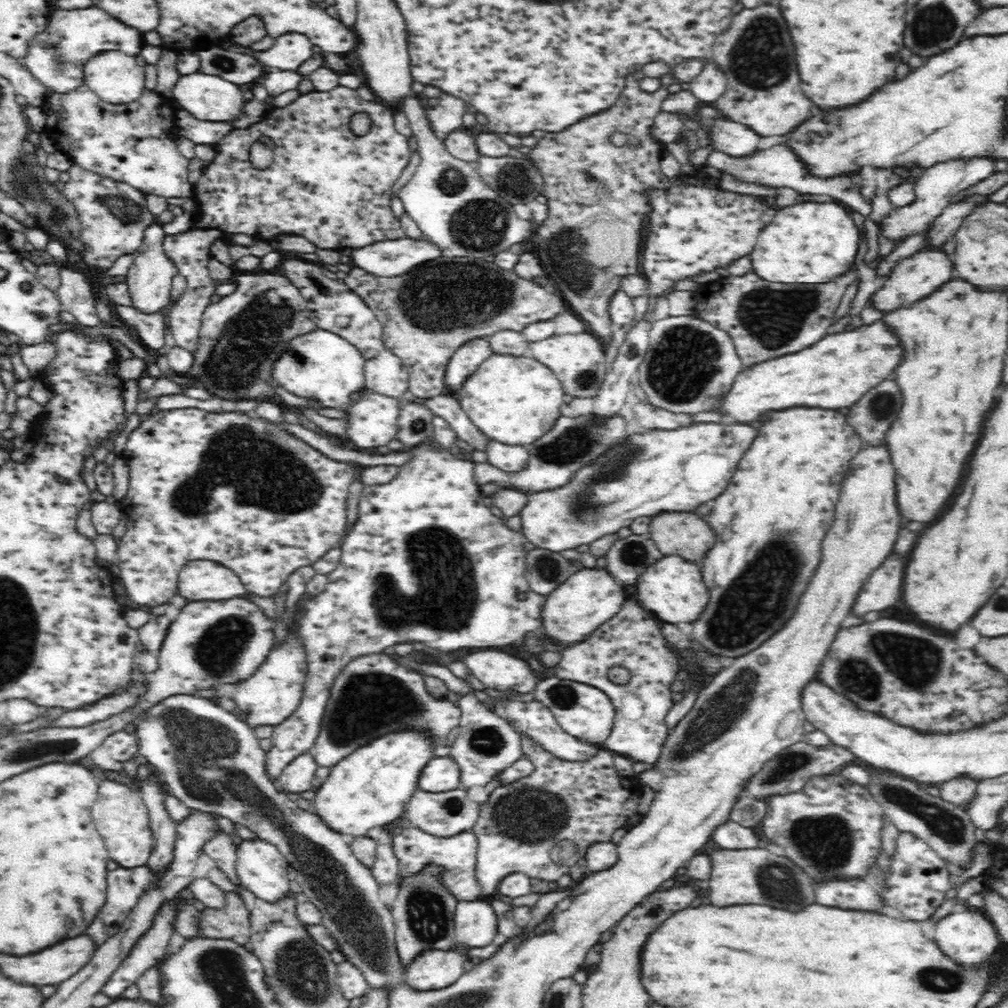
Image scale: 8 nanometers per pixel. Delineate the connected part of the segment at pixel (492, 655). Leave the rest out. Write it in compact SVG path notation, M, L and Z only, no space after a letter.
M482 650L468 654L462 662L487 688L526 694L536 686L537 680L529 664L508 652Z

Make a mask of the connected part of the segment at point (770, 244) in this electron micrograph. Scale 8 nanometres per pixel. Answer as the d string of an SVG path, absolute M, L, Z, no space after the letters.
M802 202L788 208L782 208L770 226L766 226L760 236L758 244L752 252L752 266L758 276L770 282L782 282L782 284L824 284L830 278L842 274L848 266L848 270L854 270L854 260L860 250L860 230L854 224L848 208L836 202Z

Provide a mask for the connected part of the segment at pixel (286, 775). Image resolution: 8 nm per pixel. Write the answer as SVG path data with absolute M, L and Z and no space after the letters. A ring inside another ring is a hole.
M302 753L296 756L287 764L277 777L283 791L300 793L314 789L312 778L318 770L318 763L309 753Z

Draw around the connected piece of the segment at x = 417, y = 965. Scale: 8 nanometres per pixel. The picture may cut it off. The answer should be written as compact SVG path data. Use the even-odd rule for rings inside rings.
M430 951L417 958L405 972L408 989L429 993L452 986L464 973L466 957L454 951Z

